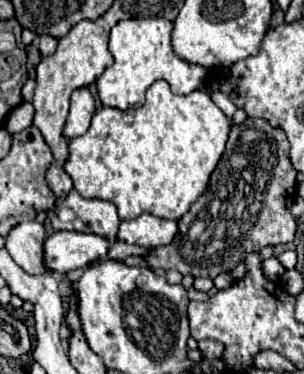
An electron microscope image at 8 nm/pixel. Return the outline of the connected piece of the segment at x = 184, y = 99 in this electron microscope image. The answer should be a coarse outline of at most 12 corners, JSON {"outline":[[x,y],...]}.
{"outline":[[155,81],[97,111],[65,171],[121,219],[181,219],[231,120]]}

